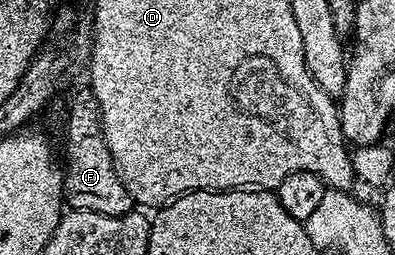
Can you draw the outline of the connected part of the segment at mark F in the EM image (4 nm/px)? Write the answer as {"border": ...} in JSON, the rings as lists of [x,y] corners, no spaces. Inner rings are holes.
{"border":[[[89,85],[70,99],[70,112],[66,115],[66,163],[64,162],[64,203],[67,208],[105,215],[127,215],[135,210],[134,199],[124,189],[108,141],[102,132],[102,110],[98,108],[96,93]]]}

